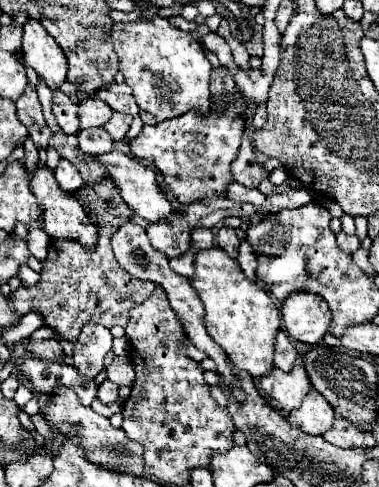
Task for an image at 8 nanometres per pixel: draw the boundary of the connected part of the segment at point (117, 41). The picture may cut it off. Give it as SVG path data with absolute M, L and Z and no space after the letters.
M152 16L152 20L136 20L112 26L112 44L118 56L118 70L132 88L140 110L150 112L158 122L182 116L190 110L206 114L210 110L210 72L212 66L200 48L200 42L170 24L170 18Z

